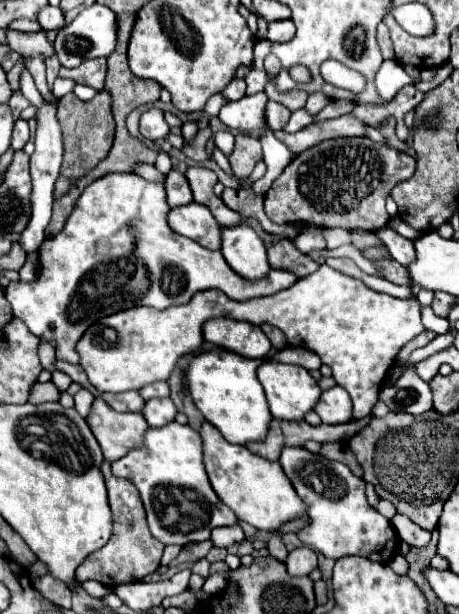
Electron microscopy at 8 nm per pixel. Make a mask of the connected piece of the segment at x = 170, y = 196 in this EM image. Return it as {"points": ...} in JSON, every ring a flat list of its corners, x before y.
{"points":[[177,169,169,171,169,175,165,179,165,187,167,187,167,201,169,201,171,209,181,207,181,205,189,205,193,201,191,189,189,189,187,179,181,171,177,171]]}

